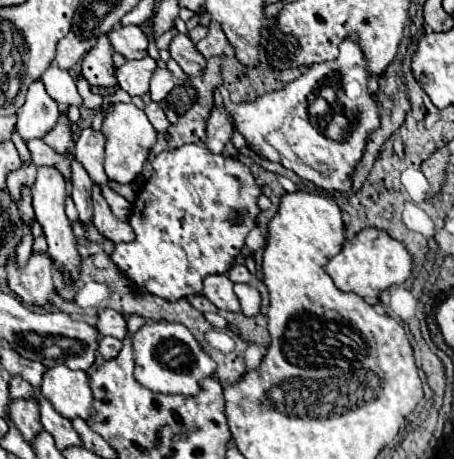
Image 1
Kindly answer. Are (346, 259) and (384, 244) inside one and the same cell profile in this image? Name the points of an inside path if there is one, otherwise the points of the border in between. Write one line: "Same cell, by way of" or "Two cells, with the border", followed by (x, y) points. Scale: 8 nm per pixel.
Same cell, by way of (350, 254)

